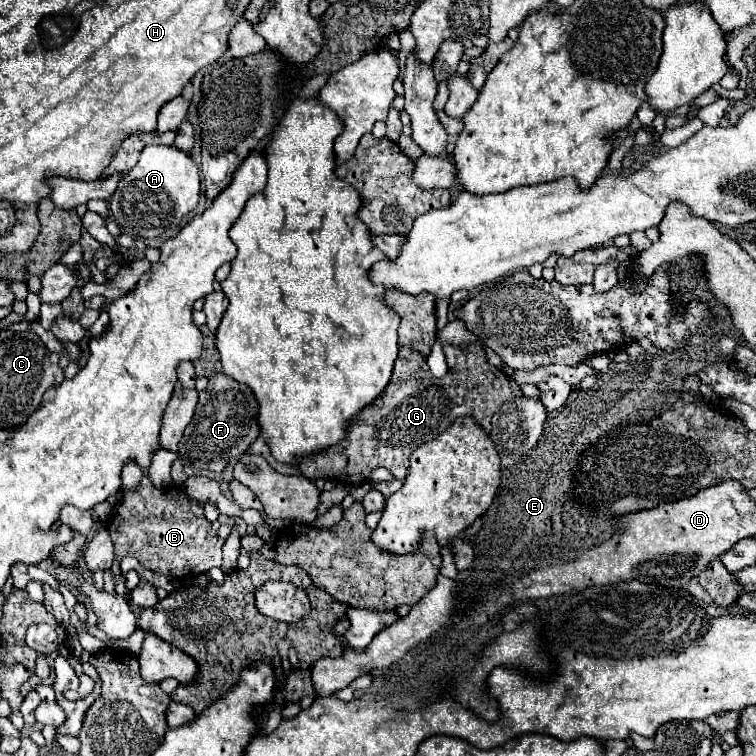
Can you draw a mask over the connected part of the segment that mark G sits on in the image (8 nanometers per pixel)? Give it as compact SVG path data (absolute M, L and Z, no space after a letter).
M448 345L448 347L444 347L444 355L448 361L448 373L442 379L438 379L430 373L426 359L418 351L400 349L396 365L394 365L394 375L392 375L388 387L384 389L380 399L376 399L376 403L364 407L364 411L360 411L360 415L356 415L356 419L350 423L350 435L348 435L346 443L340 443L324 453L316 453L312 457L302 459L298 463L298 469L302 471L302 475L312 479L312 481L324 477L324 479L336 479L344 485L360 485L360 483L370 479L370 473L374 471L374 467L386 467L396 475L396 479L404 479L408 473L408 467L410 467L412 451L418 445L426 443L430 439L436 439L458 417L474 417L476 423L488 433L490 419L498 411L498 407L508 399L524 397L518 383L514 383L512 379L508 379L506 373L502 373L500 369L496 369L488 363L486 353L480 345L470 345L464 349Z

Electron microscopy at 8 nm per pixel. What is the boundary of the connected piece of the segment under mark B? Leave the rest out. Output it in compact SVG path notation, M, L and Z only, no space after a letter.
M146 475L136 491L122 491L120 501L114 505L108 531L116 551L112 565L114 575L120 575L120 561L126 555L136 557L144 569L166 577L200 575L222 563L224 541L206 521L204 511L184 499L180 485L158 489Z

